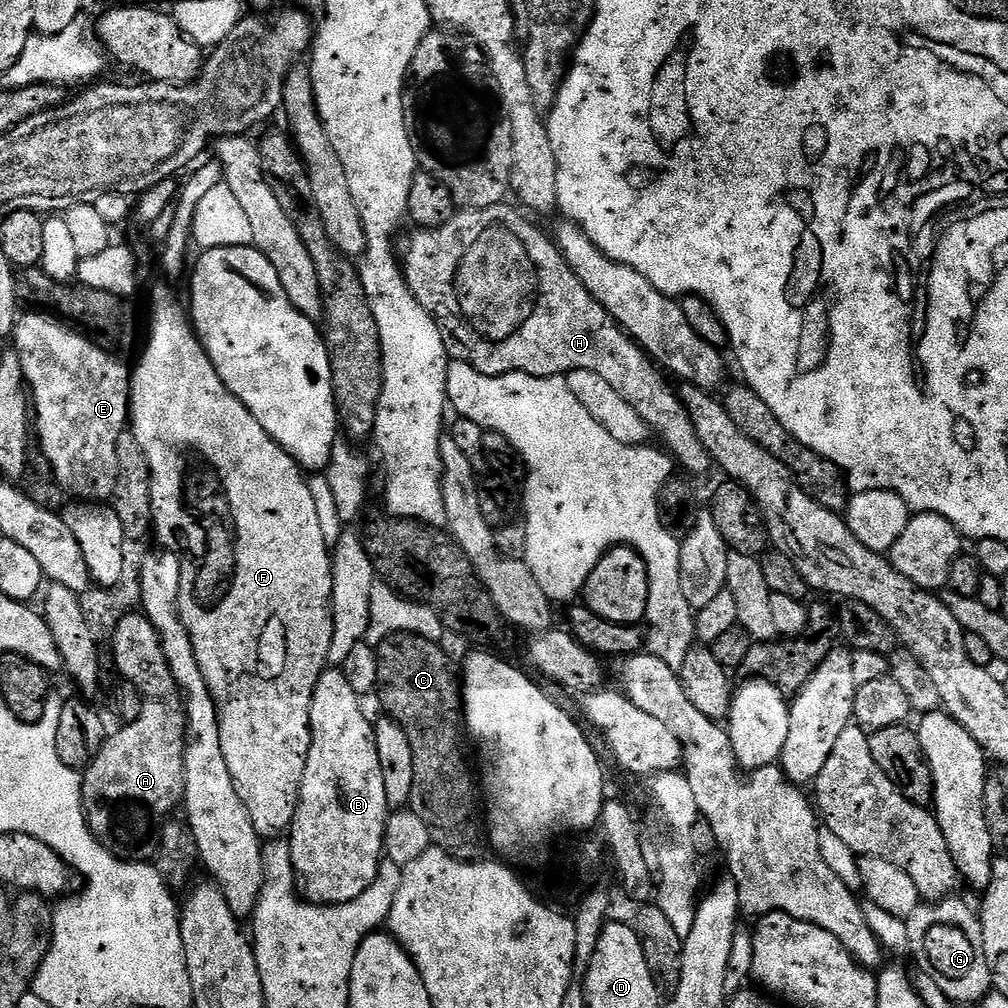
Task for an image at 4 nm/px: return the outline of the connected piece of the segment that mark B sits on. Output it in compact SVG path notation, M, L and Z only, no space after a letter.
M326 670L318 678L310 706L310 754L306 758L306 774L298 810L287 837L292 855L292 870L303 899L313 904L345 904L362 894L374 882L384 856L384 831L390 815L386 802L386 785L382 782L382 762L378 762L378 746L373 721L364 713L362 698L346 682L343 670Z

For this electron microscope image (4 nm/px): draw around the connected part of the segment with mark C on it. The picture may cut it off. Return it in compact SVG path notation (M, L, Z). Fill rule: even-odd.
M396 632L375 645L378 658L378 697L385 708L387 719L398 722L410 738L410 750L414 750L414 790L410 801L410 811L418 814L430 830L433 845L450 854L455 860L472 862L477 859L482 844L482 824L476 821L476 800L478 804L478 784L472 781L472 768L464 757L466 725L462 707L462 676L452 665L452 660L440 649L434 640L427 640L418 634Z

